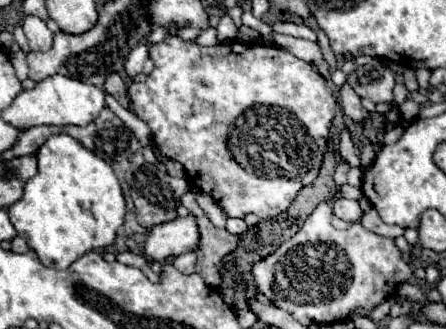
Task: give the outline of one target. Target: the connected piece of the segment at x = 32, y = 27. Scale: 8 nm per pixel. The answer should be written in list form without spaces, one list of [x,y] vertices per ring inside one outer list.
[[[27,16],[25,22],[23,22],[23,30],[25,30],[25,36],[29,40],[31,50],[41,50],[43,52],[43,50],[51,48],[51,44],[53,44],[53,32],[37,16]]]

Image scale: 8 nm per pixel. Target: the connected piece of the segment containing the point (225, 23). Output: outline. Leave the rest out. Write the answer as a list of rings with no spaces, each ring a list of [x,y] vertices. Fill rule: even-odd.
[[[225,14],[217,26],[217,40],[219,42],[233,42],[235,40],[235,34],[237,34],[237,26],[235,22]]]

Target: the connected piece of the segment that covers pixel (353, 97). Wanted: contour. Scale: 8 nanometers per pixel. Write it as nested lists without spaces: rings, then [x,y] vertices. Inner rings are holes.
[[[343,84],[341,86],[341,92],[339,92],[339,104],[341,104],[341,110],[355,122],[361,122],[369,116],[369,112],[361,106],[361,98],[353,92],[353,88],[349,84]]]

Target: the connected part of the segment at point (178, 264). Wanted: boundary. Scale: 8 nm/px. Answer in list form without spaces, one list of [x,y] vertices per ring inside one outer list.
[[[185,252],[177,258],[171,260],[171,264],[181,272],[181,274],[191,274],[193,266],[195,266],[195,252]]]

